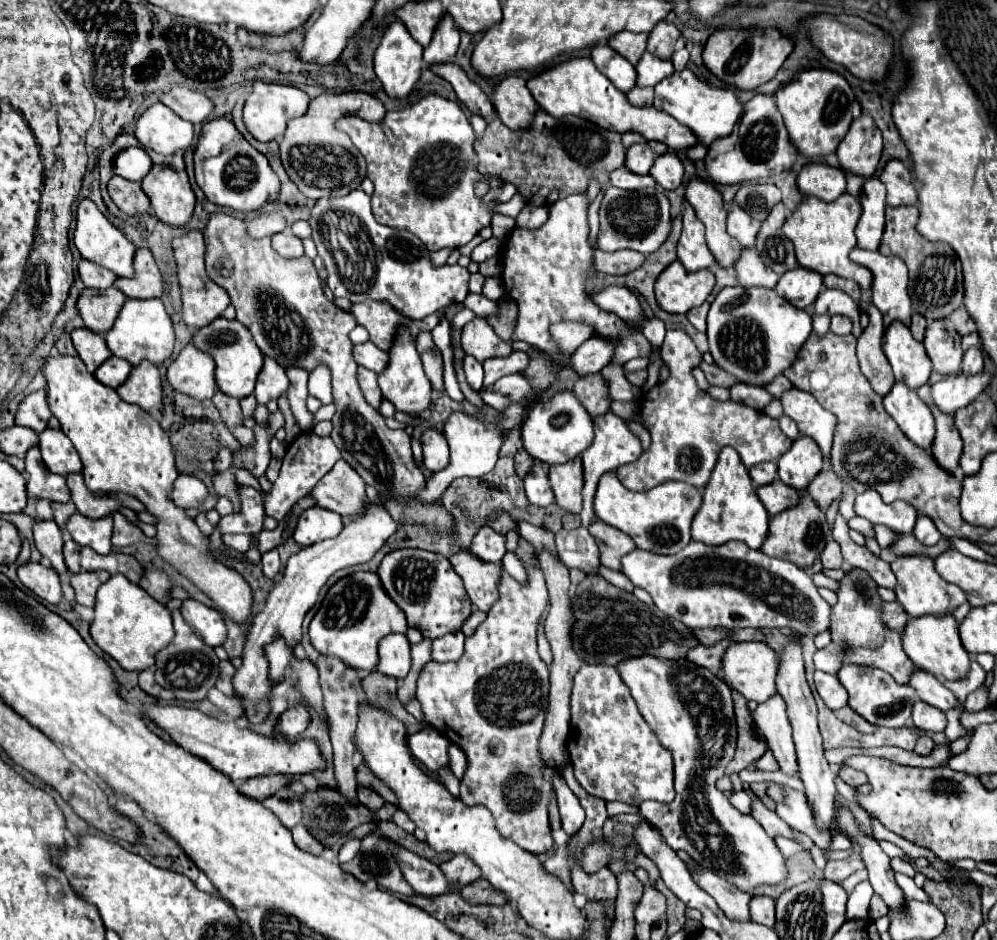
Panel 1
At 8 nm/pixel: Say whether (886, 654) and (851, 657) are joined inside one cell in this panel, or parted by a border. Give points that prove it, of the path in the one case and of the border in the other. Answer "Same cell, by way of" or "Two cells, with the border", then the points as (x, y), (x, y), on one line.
Same cell, by way of (868, 659)

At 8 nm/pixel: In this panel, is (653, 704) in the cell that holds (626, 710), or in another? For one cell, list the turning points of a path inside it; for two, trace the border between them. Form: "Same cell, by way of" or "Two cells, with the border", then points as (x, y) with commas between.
Two cells, with the border (618, 672), (623, 683), (629, 688), (639, 713), (645, 719), (650, 730), (654, 731), (654, 736), (658, 738), (660, 744)

